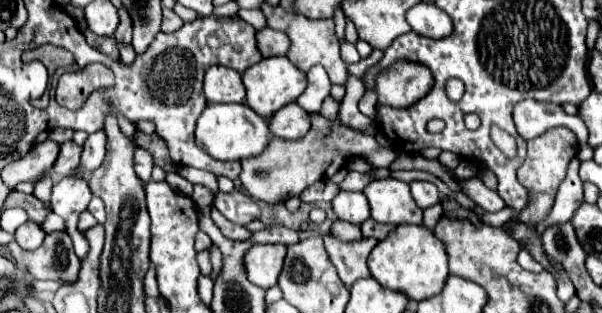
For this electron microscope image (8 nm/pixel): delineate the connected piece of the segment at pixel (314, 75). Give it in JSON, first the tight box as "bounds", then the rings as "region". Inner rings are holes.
{"bounds":[296,66,332,114],"region":[[[312,66],[312,68],[308,70],[308,86],[306,86],[306,90],[298,96],[296,102],[298,102],[306,112],[314,114],[314,112],[320,110],[324,98],[330,96],[330,86],[332,86],[332,82],[330,82],[328,74],[324,72],[324,68],[322,68],[322,66]]]}

